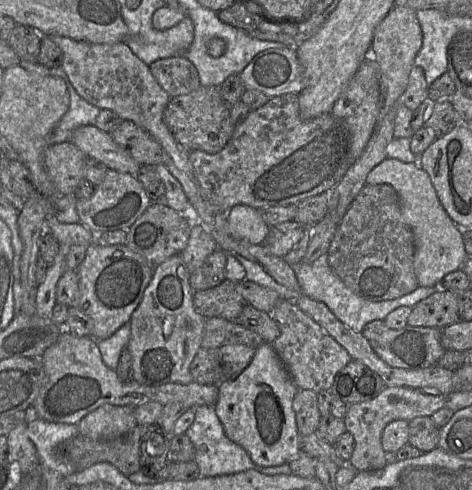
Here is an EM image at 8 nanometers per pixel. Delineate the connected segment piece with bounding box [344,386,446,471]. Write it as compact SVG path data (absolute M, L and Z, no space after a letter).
M385 387L374 399L348 406L344 423L354 438L354 450L349 465L356 471L375 471L387 465L386 451L382 447L382 433L387 424L395 420L410 421L416 417L431 417L444 407L446 396L408 387Z

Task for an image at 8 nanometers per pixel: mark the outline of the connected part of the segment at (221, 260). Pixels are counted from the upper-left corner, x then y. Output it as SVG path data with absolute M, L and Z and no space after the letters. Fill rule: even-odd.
M217 249L191 274L190 283L195 292L216 287L226 279L227 257L226 252Z

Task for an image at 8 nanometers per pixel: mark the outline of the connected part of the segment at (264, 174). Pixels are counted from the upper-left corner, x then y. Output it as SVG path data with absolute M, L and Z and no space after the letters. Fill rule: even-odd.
M295 93L270 98L260 108L250 111L247 117L235 126L231 139L220 152L208 154L193 150L189 154L202 197L227 213L240 204L258 210L297 205L306 198L330 191L352 164L350 137L343 122L332 112L310 120L302 119L299 113L299 96Z

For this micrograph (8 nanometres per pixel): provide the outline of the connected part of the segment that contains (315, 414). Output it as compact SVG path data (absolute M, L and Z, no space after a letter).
M298 389L293 399L293 410L295 412L297 430L301 437L316 431L321 414L315 392Z

